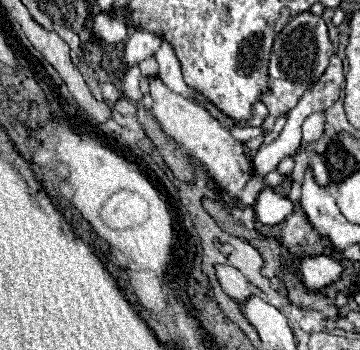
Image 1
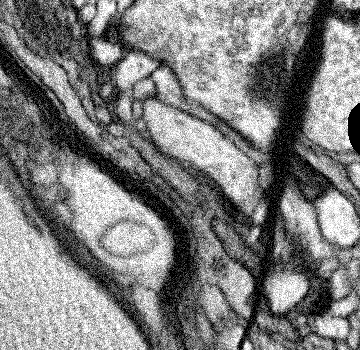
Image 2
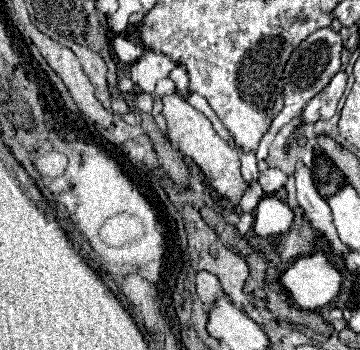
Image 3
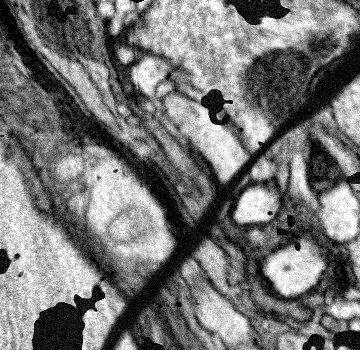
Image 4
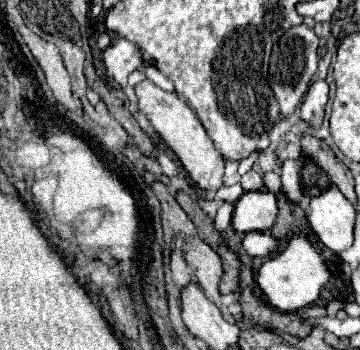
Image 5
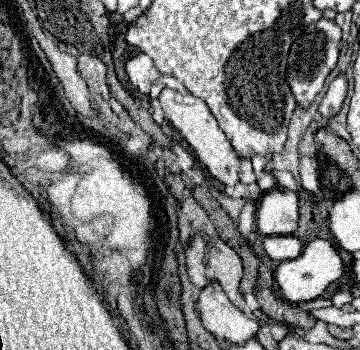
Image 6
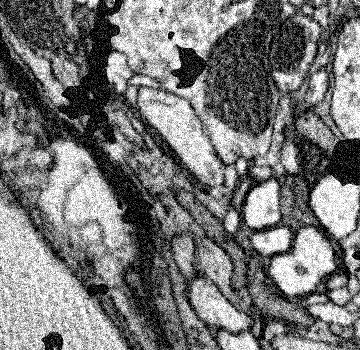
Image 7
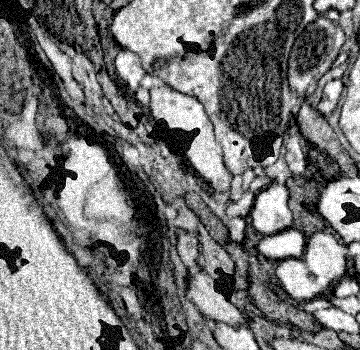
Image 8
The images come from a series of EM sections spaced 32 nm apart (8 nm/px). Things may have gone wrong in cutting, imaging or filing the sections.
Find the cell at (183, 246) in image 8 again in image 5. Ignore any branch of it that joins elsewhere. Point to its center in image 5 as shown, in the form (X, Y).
(180, 272)

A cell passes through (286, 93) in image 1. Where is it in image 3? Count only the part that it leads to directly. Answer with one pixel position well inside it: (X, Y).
(312, 66)

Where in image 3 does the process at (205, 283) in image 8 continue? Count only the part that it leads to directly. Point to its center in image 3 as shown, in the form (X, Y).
(224, 321)

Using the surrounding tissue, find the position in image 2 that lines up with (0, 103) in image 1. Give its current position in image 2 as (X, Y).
(1, 124)

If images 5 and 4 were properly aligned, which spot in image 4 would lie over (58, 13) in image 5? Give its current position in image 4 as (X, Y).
(76, 32)

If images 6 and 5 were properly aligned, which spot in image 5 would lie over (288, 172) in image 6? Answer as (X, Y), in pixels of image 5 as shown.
(269, 172)

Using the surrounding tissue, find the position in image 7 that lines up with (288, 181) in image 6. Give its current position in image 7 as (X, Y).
(271, 173)

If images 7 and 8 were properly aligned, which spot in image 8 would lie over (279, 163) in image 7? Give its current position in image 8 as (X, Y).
(288, 171)

